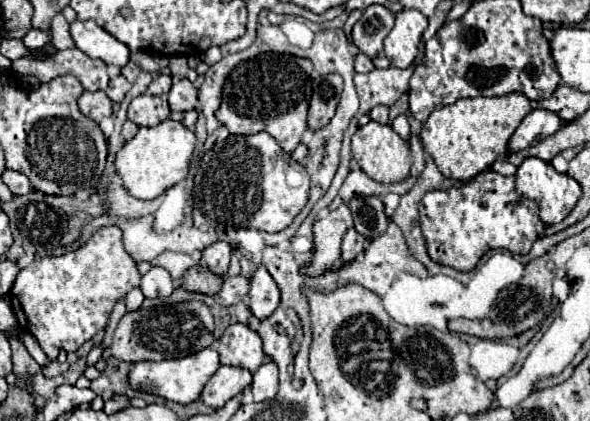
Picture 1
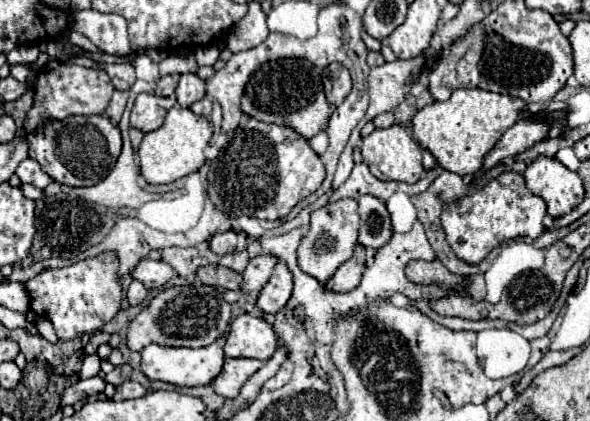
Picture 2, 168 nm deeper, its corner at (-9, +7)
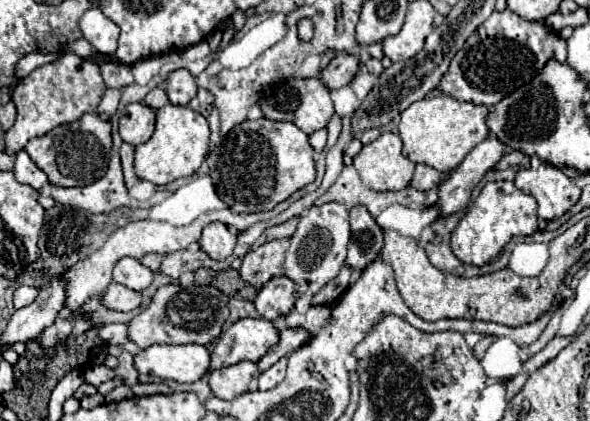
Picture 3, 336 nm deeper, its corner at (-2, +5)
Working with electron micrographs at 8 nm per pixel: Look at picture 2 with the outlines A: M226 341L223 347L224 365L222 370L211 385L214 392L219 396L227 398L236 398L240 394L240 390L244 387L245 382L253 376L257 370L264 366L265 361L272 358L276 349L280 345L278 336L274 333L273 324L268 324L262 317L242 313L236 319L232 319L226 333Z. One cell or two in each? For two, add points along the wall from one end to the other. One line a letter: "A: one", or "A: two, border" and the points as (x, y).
A: two, border (225, 359), (254, 358), (264, 361)

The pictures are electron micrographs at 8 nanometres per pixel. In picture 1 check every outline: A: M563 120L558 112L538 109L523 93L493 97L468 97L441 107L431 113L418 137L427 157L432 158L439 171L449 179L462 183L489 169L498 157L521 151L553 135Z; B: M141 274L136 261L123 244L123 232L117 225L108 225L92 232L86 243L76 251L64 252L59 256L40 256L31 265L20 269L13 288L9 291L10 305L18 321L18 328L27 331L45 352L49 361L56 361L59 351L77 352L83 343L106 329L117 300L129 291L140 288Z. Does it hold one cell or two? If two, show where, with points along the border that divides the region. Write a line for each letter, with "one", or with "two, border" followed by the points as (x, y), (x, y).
A: two, border (535, 107), (520, 122), (510, 136), (508, 143), (510, 151)
B: one

